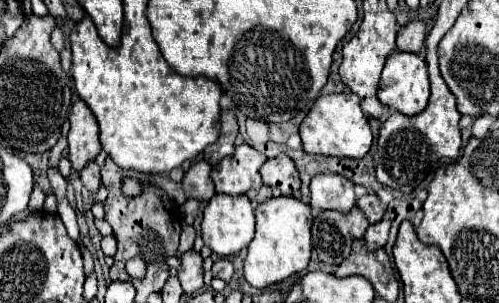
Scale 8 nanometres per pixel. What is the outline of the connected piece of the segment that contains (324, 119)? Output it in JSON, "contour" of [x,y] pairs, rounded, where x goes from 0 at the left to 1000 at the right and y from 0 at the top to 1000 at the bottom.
{"contour":[[[711,307],[643,314],[623,353],[623,366],[611,380],[599,446],[607,459],[607,492],[615,505],[639,505],[639,512],[663,512],[663,518],[723,525],[727,512],[739,505],[747,472],[739,399],[723,366],[723,340]]]}

